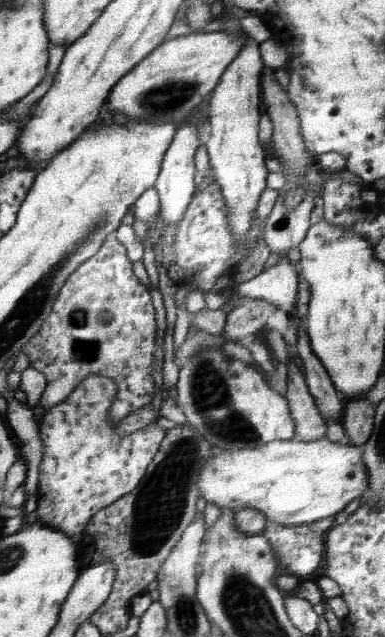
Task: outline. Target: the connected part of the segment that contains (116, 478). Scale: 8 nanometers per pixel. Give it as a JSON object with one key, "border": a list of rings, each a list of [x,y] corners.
{"border":[[[90,375],[61,405],[45,411],[41,424],[46,454],[41,466],[40,489],[37,491],[41,497],[37,508],[39,521],[67,532],[72,538],[76,537],[73,541],[77,545],[84,541],[83,536],[94,516],[138,489],[168,434],[168,430],[160,425],[147,426],[133,435],[119,433],[118,425],[110,421],[110,409],[118,397],[116,388],[117,383],[110,377]]]}

